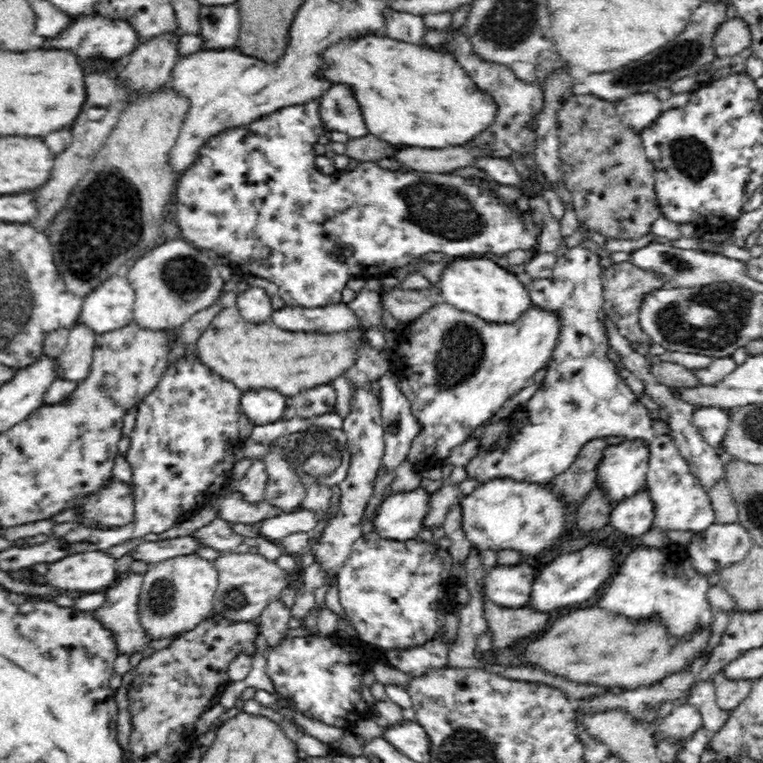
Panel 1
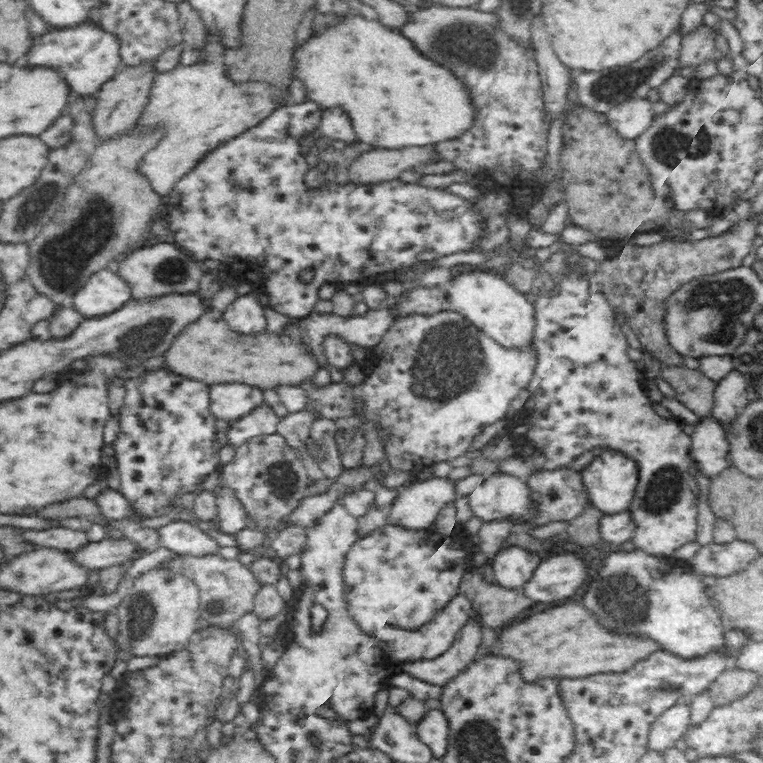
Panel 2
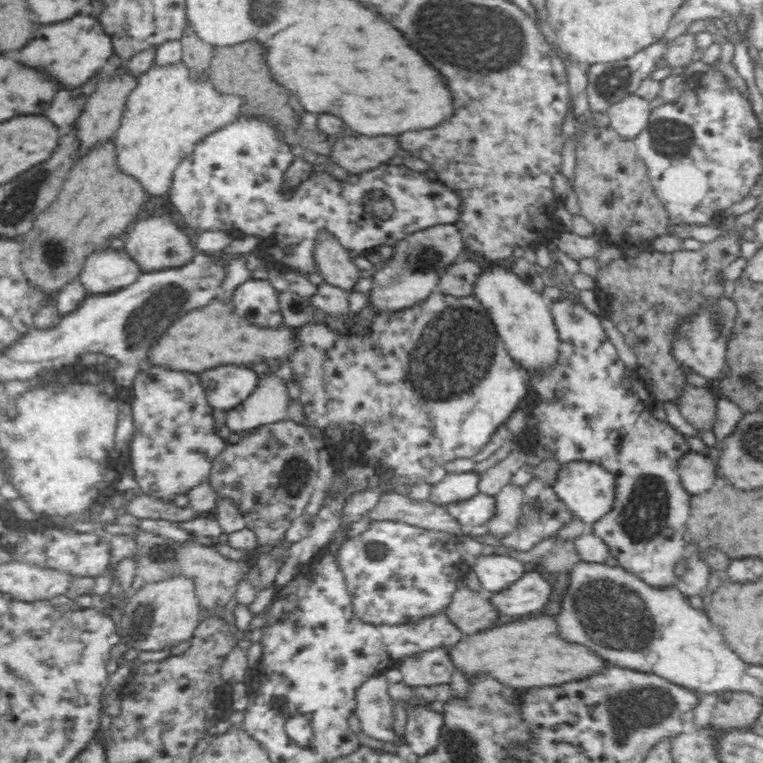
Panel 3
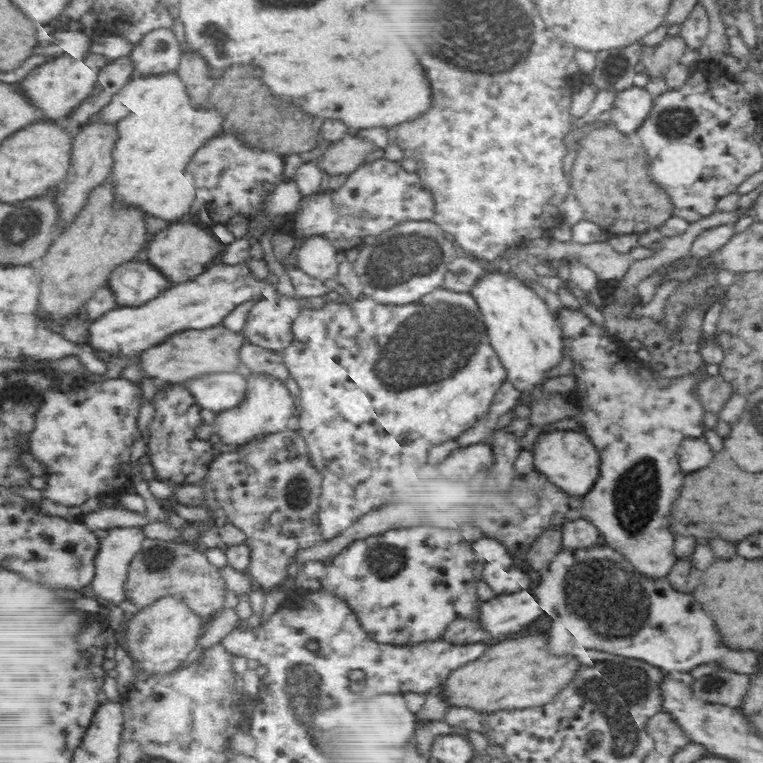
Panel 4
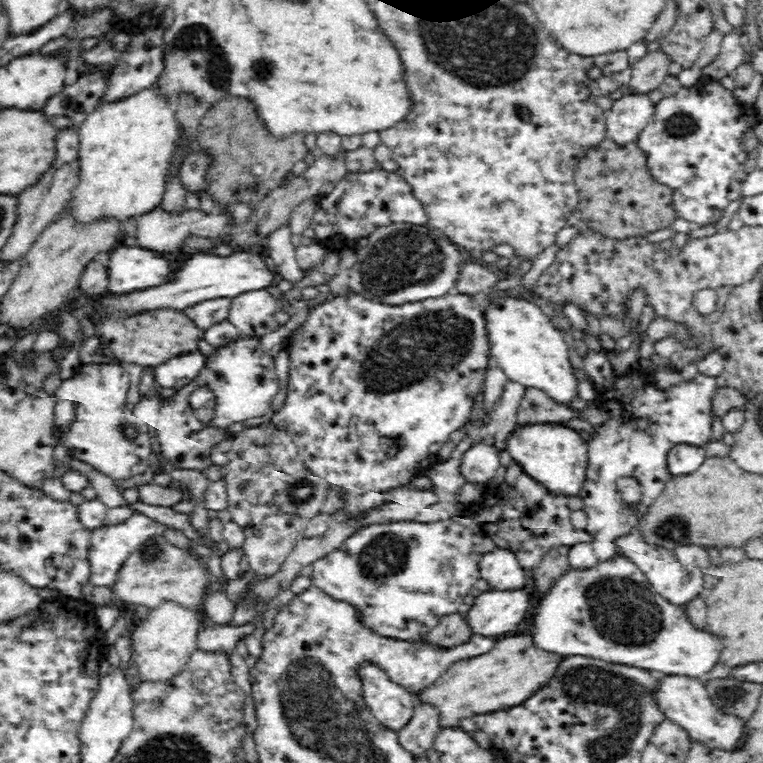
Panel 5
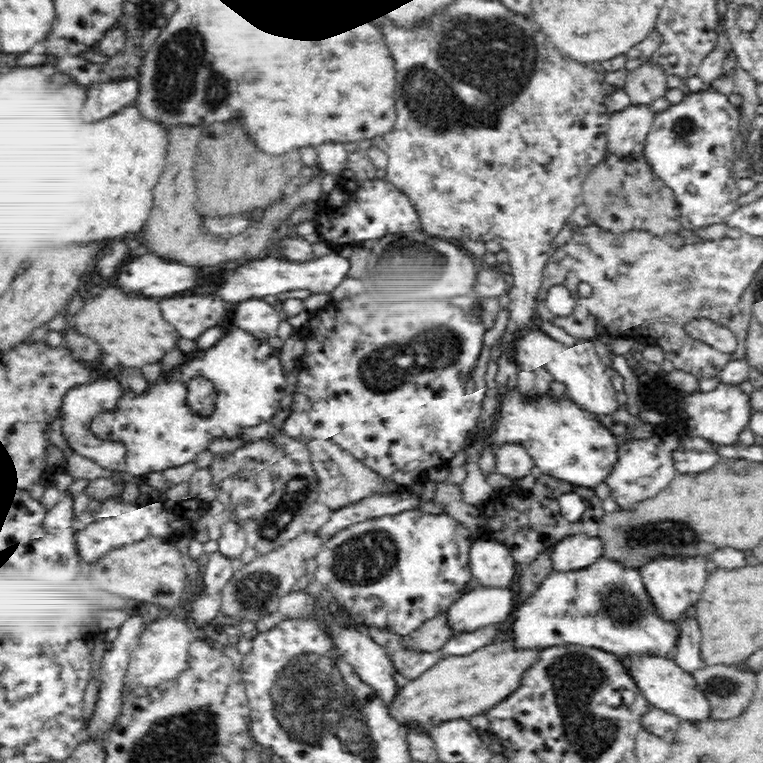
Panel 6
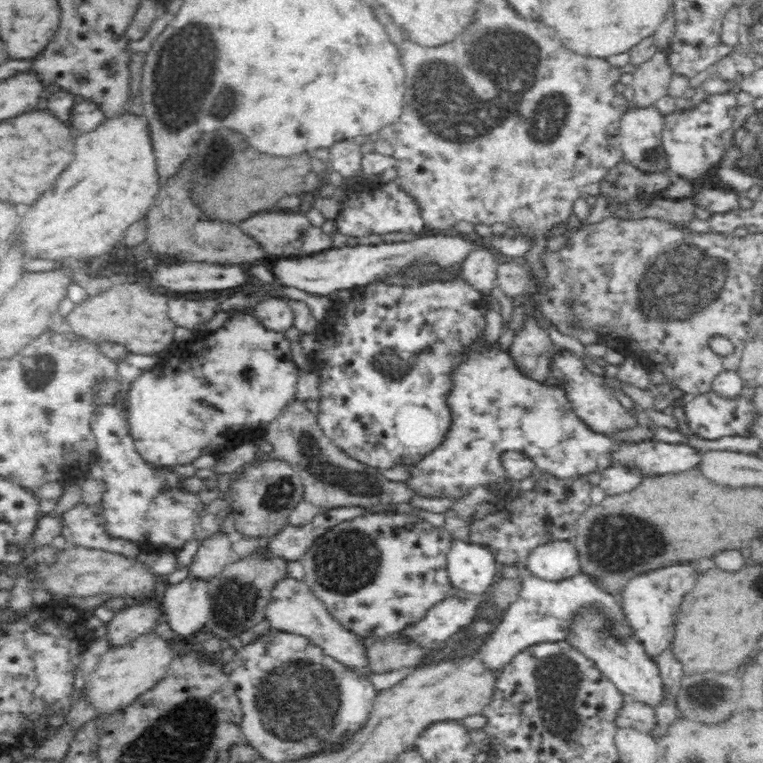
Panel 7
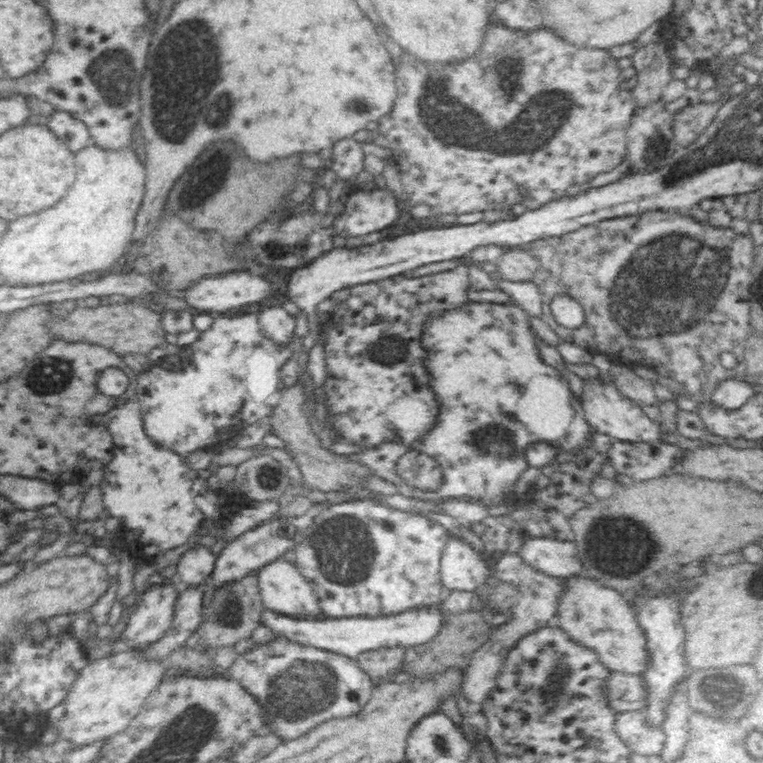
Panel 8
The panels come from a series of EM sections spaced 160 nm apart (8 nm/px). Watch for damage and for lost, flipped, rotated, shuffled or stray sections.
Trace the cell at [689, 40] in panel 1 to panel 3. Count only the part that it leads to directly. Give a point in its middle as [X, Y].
[607, 84]

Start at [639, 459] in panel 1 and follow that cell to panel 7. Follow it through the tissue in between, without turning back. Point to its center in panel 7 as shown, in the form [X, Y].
[494, 407]

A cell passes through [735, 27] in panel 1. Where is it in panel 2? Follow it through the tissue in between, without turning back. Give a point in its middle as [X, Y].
[700, 46]

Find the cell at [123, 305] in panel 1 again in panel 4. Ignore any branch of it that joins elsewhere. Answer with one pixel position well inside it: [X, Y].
[136, 284]

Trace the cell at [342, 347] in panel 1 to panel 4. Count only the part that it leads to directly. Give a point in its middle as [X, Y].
[183, 357]

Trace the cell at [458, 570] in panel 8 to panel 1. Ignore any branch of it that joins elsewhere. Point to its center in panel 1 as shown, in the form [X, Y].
[508, 586]

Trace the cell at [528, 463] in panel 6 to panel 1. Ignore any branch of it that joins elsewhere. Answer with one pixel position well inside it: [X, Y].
[403, 516]

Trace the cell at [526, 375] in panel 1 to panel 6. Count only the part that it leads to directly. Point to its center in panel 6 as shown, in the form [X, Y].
[381, 387]

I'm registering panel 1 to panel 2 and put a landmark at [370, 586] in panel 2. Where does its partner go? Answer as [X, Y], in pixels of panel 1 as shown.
[369, 584]

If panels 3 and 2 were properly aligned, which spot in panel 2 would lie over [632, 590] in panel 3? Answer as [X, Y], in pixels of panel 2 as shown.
[639, 575]

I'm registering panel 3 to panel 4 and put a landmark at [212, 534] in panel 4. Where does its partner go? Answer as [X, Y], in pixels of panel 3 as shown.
[207, 527]

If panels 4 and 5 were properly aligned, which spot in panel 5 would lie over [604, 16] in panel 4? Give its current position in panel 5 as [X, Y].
[600, 22]

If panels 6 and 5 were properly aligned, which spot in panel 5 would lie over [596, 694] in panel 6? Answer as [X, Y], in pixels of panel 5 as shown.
[597, 700]

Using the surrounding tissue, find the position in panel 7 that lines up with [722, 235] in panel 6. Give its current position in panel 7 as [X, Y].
[733, 232]

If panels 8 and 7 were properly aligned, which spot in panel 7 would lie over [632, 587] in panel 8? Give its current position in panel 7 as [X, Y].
[619, 592]

